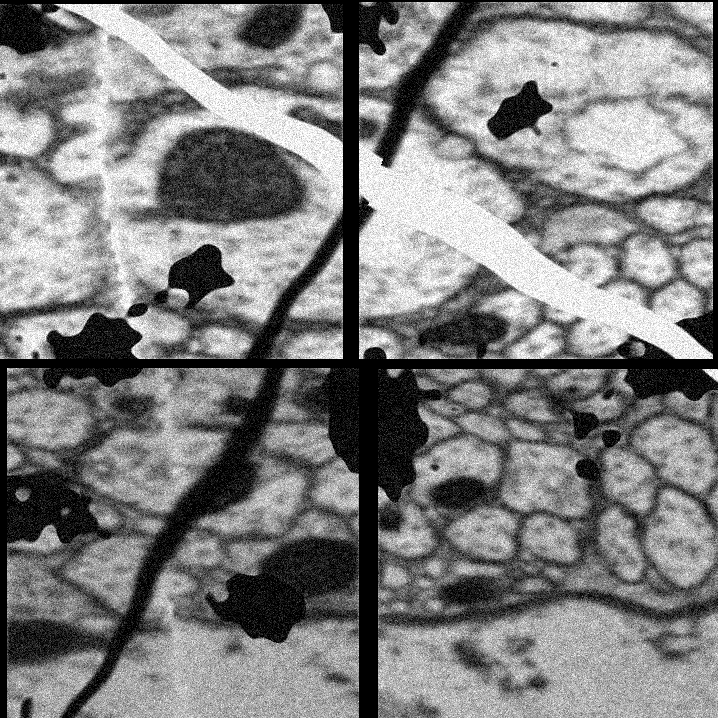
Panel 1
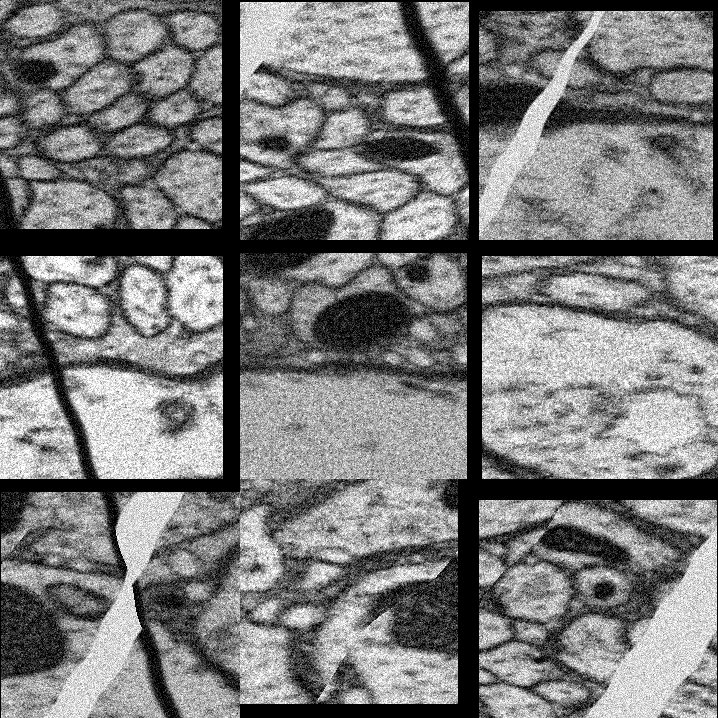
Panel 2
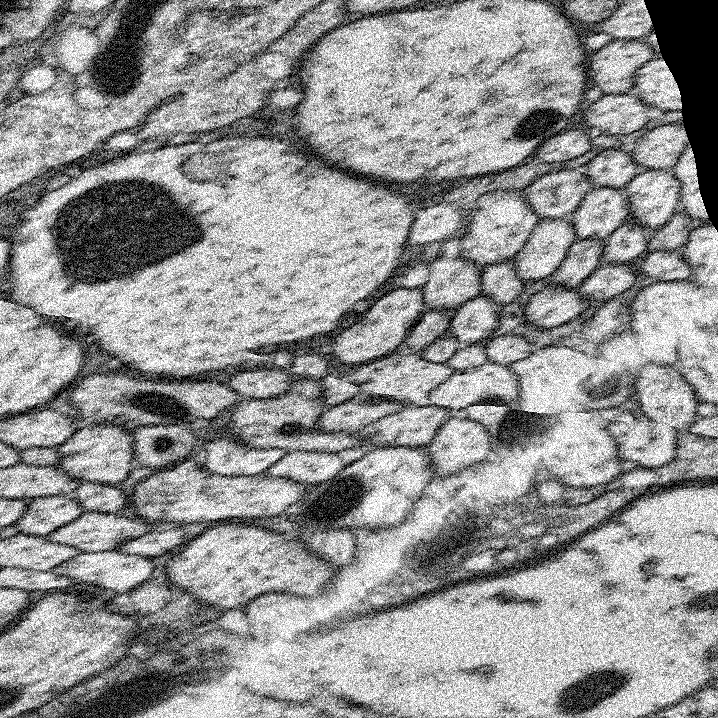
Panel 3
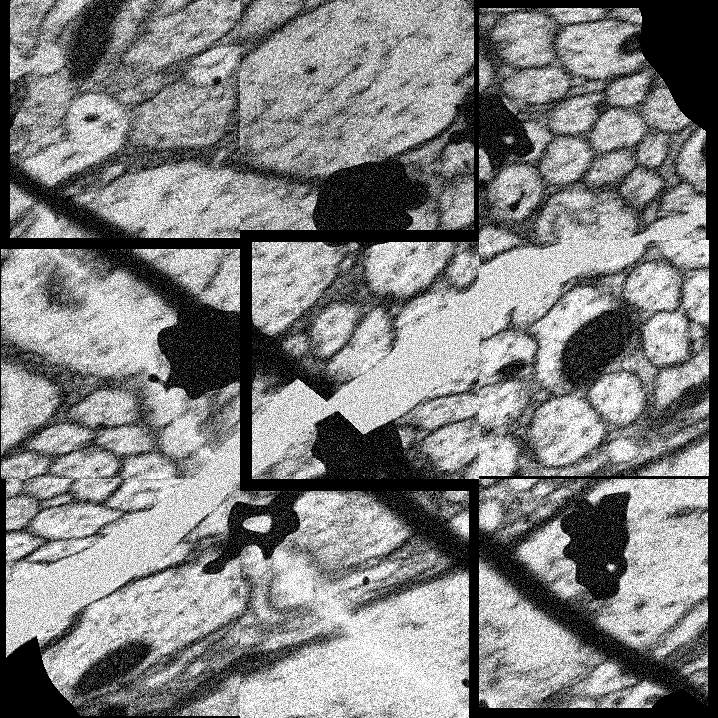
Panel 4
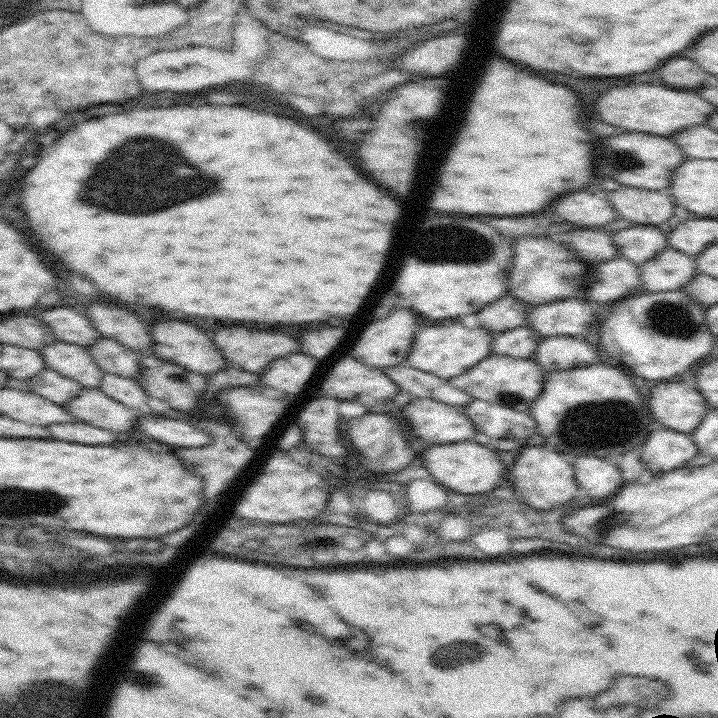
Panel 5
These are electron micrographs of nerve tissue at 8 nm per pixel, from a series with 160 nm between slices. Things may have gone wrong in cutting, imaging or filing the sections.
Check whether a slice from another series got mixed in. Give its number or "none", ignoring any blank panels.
none

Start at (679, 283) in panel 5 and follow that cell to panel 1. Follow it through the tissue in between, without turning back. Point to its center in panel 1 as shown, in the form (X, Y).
(548, 339)

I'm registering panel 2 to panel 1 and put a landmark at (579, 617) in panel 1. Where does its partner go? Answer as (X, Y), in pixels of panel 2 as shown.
(95, 389)

